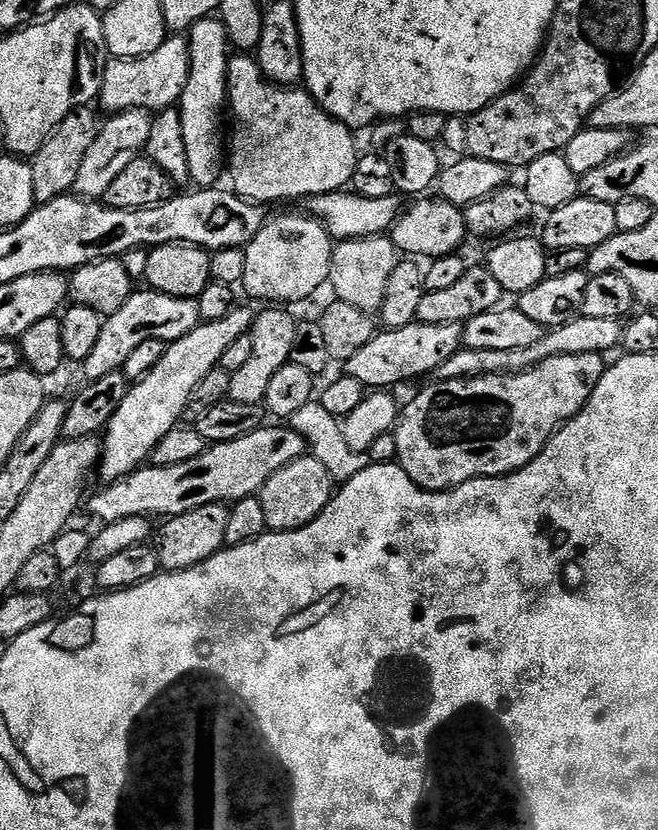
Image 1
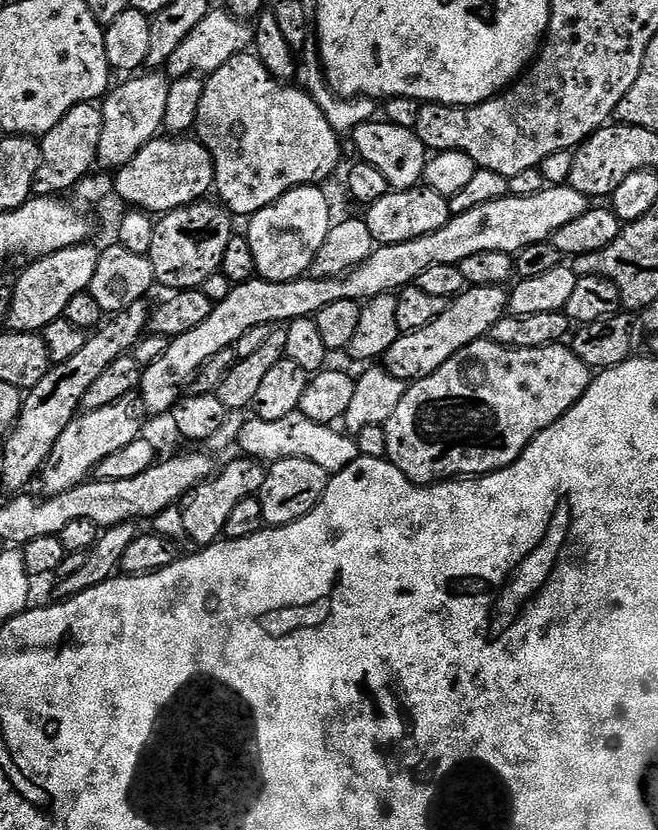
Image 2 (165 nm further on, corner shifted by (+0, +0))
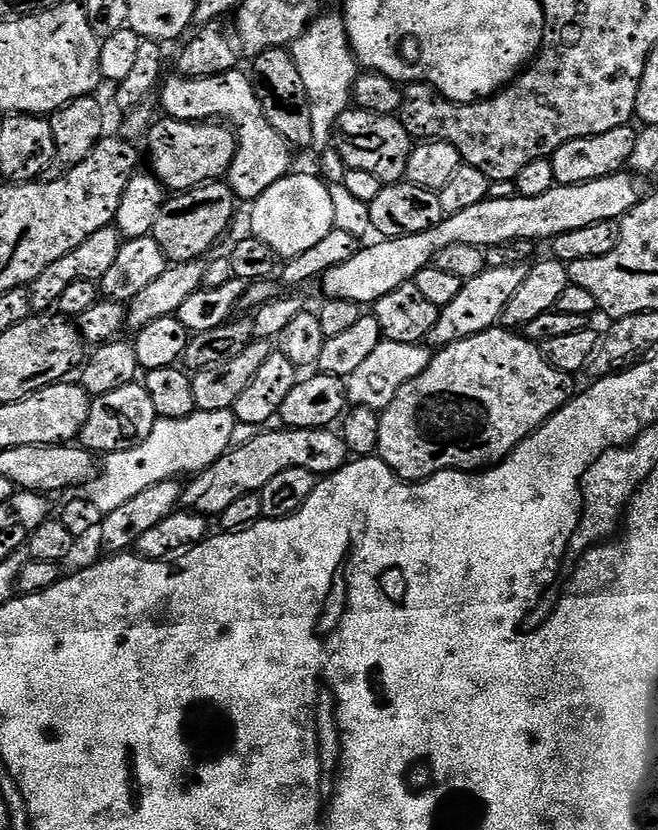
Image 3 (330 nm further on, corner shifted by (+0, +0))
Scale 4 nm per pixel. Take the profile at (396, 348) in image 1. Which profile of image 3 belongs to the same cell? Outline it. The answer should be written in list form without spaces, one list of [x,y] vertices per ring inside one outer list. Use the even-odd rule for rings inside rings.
[[[515,264],[514,266],[498,266],[497,268],[485,267],[478,278],[470,278],[463,281],[454,298],[440,310],[438,322],[434,322],[434,330],[430,330],[426,344],[433,350],[444,348],[448,344],[454,343],[462,338],[470,338],[474,334],[482,334],[486,330],[497,327],[501,323],[506,302],[514,298],[518,286],[526,282],[528,264]]]

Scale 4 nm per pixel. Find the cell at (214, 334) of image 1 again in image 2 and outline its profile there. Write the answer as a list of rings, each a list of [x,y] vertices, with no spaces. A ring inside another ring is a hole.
[[[548,186],[543,192],[533,196],[509,194],[501,200],[486,202],[486,206],[474,206],[474,210],[466,210],[466,214],[453,216],[446,226],[442,226],[442,230],[434,234],[426,234],[410,242],[377,247],[372,256],[366,258],[362,266],[348,273],[346,278],[301,278],[290,282],[270,282],[257,278],[235,285],[222,303],[213,307],[206,322],[175,337],[169,343],[166,354],[162,354],[162,358],[144,368],[144,376],[138,389],[138,399],[143,411],[153,412],[156,416],[163,412],[164,415],[171,413],[172,407],[180,401],[182,390],[187,389],[198,374],[202,362],[206,362],[206,358],[214,358],[218,350],[235,346],[238,338],[242,338],[246,330],[254,330],[254,326],[284,326],[290,320],[315,317],[316,312],[322,310],[322,306],[330,306],[330,302],[363,302],[383,292],[399,293],[401,288],[415,285],[422,270],[439,264],[460,265],[463,260],[470,258],[470,254],[482,254],[490,250],[515,254],[531,244],[551,241],[554,233],[588,211],[589,207],[589,197],[567,186]]]

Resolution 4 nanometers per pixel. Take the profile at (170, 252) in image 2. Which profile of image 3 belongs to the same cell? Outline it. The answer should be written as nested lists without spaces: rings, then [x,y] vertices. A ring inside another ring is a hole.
[[[224,182],[203,184],[165,199],[158,218],[154,218],[151,236],[162,246],[162,254],[172,264],[185,264],[191,260],[207,257],[220,235],[232,224],[238,201],[232,189]]]

